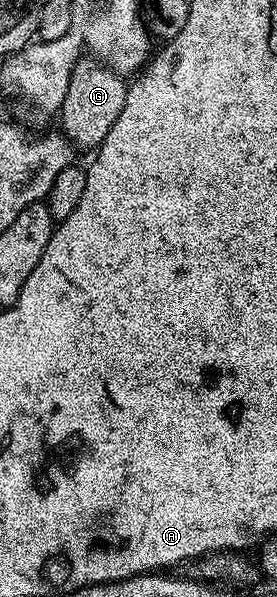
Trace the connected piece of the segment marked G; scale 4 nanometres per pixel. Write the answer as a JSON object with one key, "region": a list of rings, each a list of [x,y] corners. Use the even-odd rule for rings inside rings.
{"region":[[[82,56],[75,64],[71,72],[71,84],[67,84],[67,96],[63,100],[59,111],[61,118],[60,133],[73,143],[78,151],[96,151],[97,147],[103,144],[107,132],[111,132],[111,124],[119,120],[119,112],[123,112],[123,100],[127,100],[127,82],[122,75],[110,70],[104,62],[92,56]]]}

